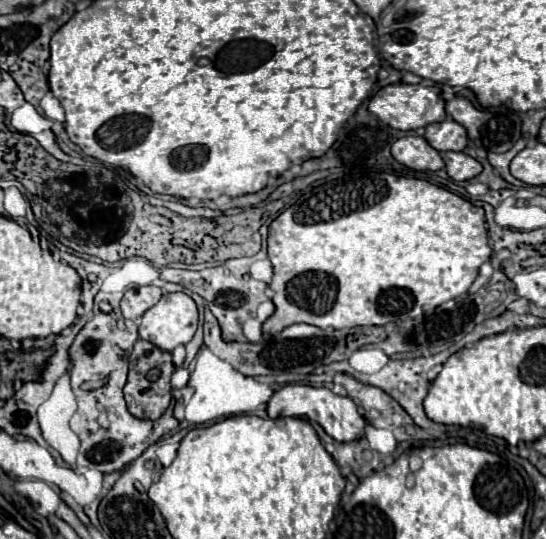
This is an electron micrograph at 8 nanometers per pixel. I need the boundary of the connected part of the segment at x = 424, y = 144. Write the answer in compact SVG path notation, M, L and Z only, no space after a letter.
M402 137L392 143L392 157L414 171L438 171L444 167L440 153L424 137Z

